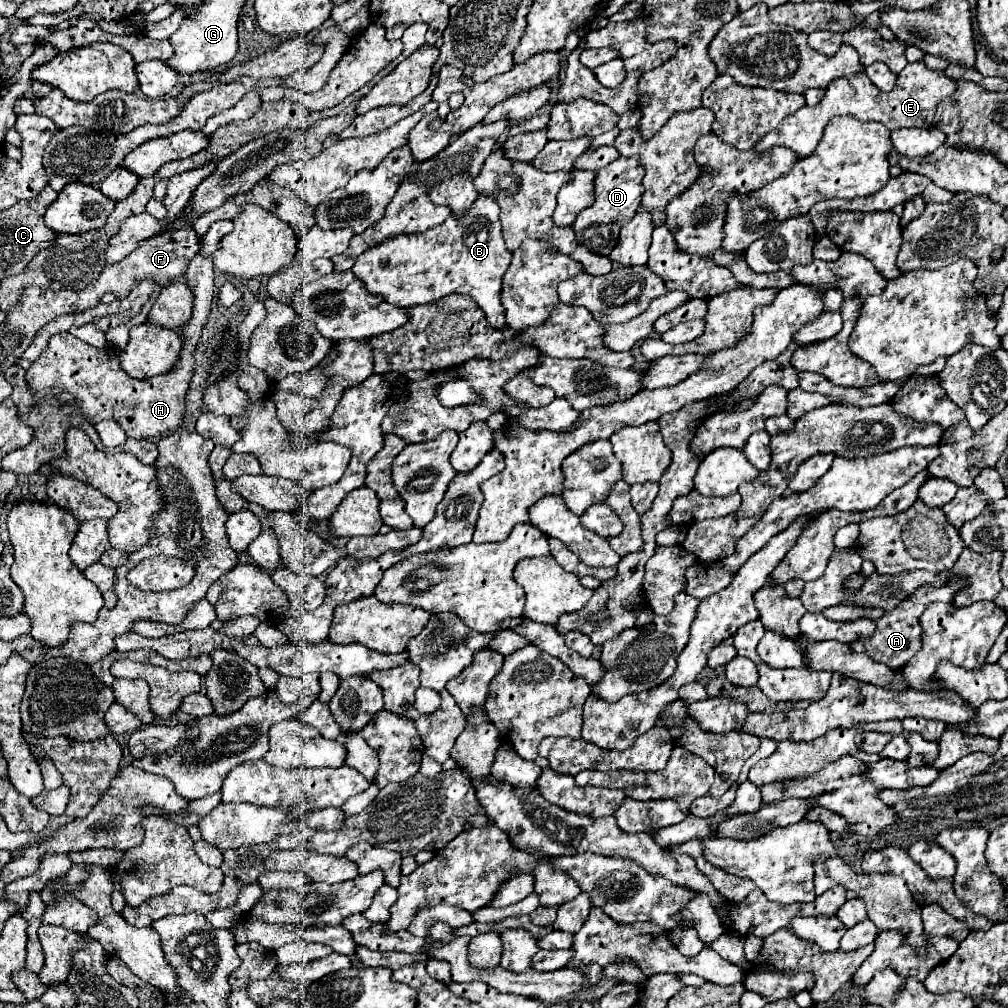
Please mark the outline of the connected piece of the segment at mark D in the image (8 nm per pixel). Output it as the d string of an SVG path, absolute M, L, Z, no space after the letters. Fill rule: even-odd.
M620 156L618 160L614 160L612 164L596 172L596 182L594 182L596 202L590 208L582 210L574 222L576 238L584 248L600 256L608 256L608 252L612 252L612 248L618 244L620 226L632 220L632 216L638 212L642 192L644 192L642 178L644 178L644 168L638 156L632 156L632 158Z

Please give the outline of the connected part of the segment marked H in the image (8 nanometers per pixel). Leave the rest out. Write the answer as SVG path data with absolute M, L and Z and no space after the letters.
M196 254L186 272L186 284L194 294L194 310L188 324L182 326L182 340L184 346L180 350L176 366L168 374L154 376L154 380L136 380L130 378L118 358L118 350L110 344L104 348L92 348L90 344L84 344L82 340L76 340L72 334L56 334L50 338L46 350L32 362L32 366L26 372L26 382L30 390L34 392L32 406L40 404L44 398L52 398L56 404L70 404L74 402L82 412L84 418L92 424L112 418L116 420L128 438L134 440L152 440L164 434L172 434L182 428L184 420L184 394L188 390L188 384L194 374L194 352L196 344L202 336L202 328L210 316L210 304L214 298L214 264L210 256Z

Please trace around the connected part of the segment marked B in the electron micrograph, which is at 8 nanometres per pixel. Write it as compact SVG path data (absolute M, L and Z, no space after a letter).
M478 194L476 204L464 216L450 214L440 226L422 234L396 234L368 248L358 256L352 272L366 284L368 292L376 292L386 302L404 308L436 302L450 292L472 296L484 310L488 322L512 342L514 332L504 324L500 302L500 284L510 264L510 252L502 238L498 214L496 200L488 194Z

